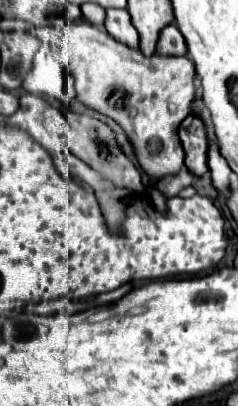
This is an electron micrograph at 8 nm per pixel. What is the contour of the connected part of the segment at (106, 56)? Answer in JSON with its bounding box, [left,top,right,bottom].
[67,21,197,179]

